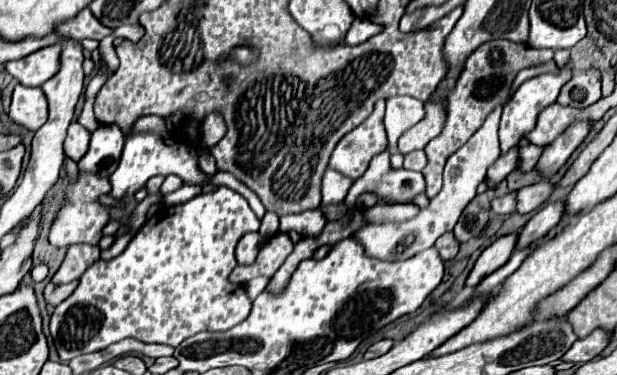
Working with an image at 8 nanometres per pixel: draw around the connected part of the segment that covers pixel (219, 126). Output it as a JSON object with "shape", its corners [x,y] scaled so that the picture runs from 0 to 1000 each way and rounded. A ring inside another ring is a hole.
{"shape":[[[339,304],[339,315],[329,320],[326,331],[326,379],[332,389],[345,389],[348,379],[355,379],[361,357],[365,357],[365,325],[358,304]]]}

